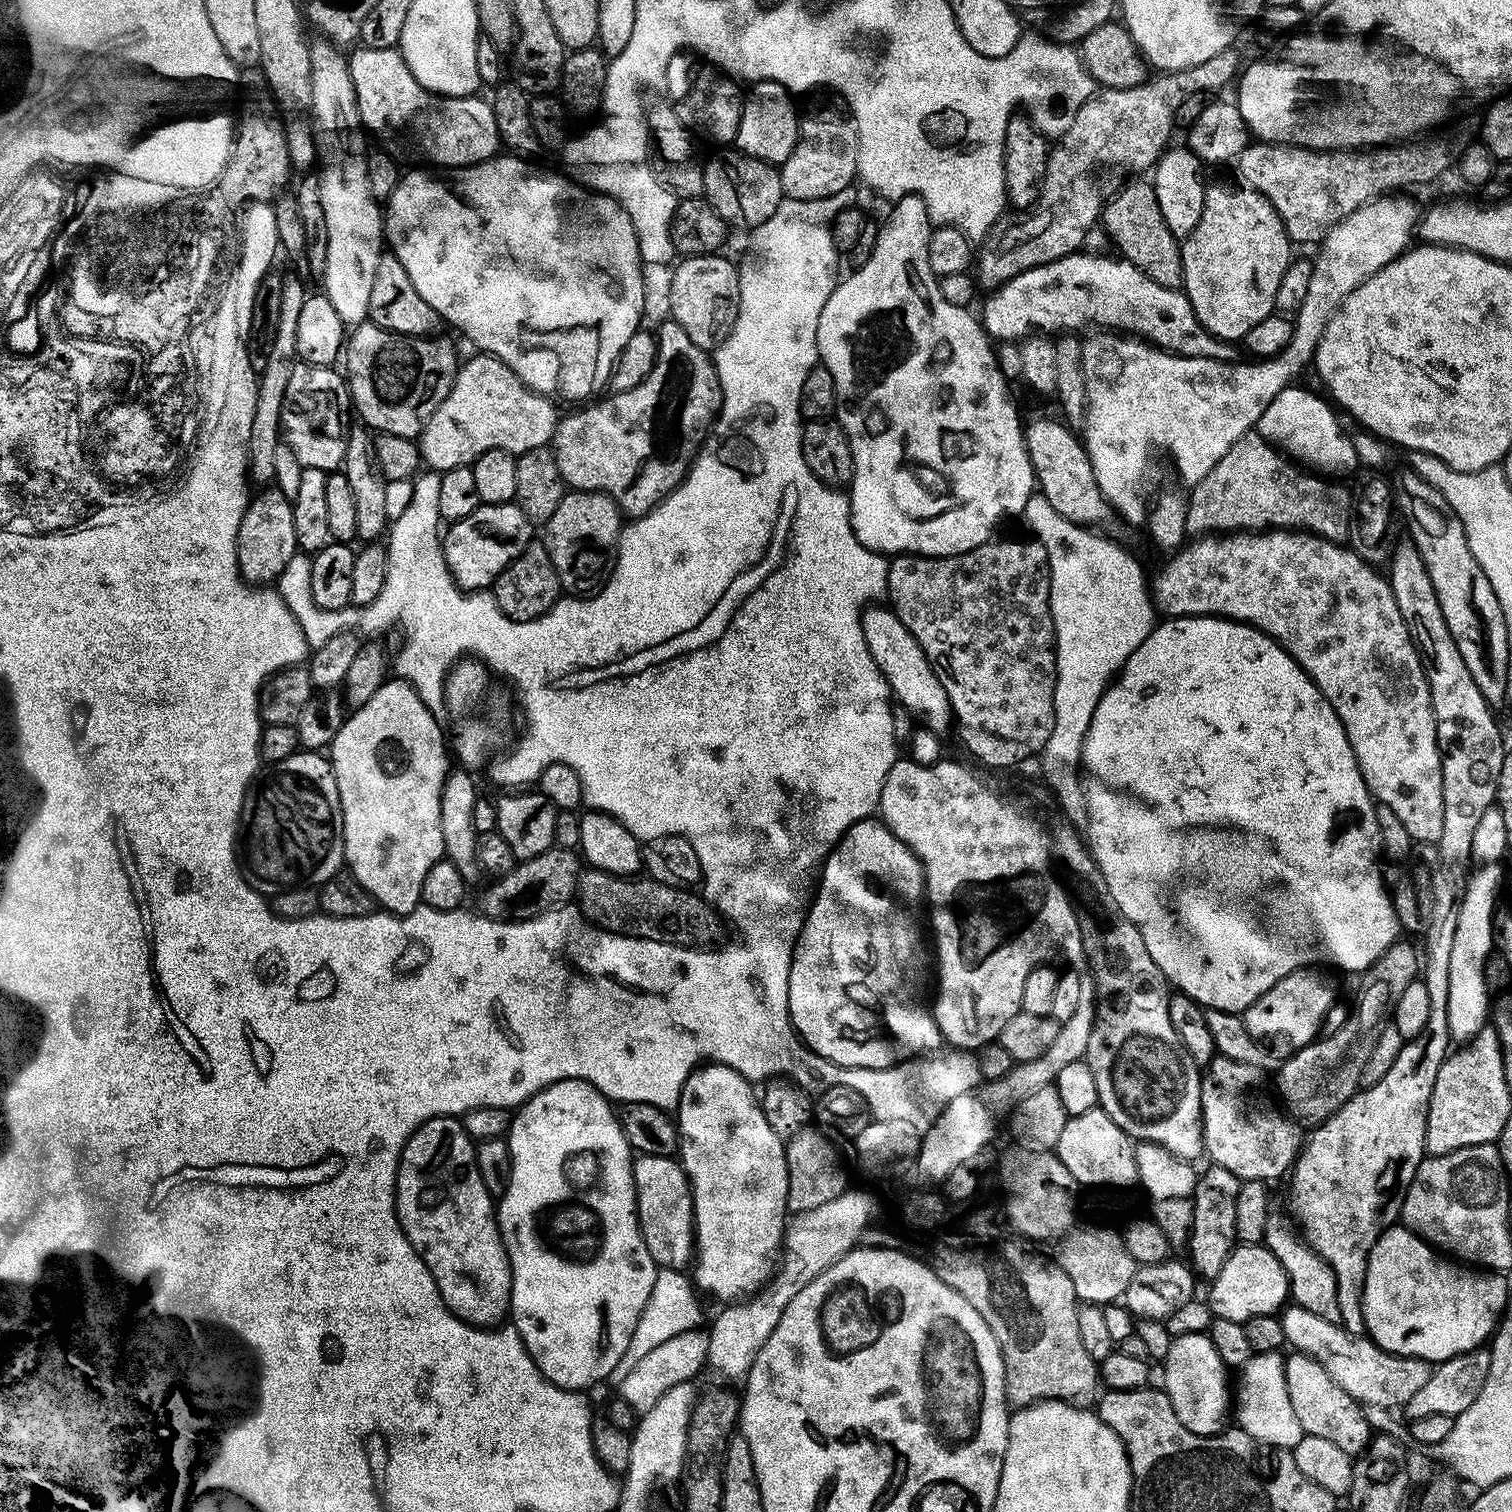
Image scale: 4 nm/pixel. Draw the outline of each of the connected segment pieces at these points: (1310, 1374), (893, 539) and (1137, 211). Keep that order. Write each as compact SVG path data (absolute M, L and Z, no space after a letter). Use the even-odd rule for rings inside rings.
M1294 1352L1291 1355L1285 1359L1288 1392L1304 1432L1309 1436L1329 1438L1330 1442L1352 1457L1361 1454L1372 1437L1370 1424L1362 1412L1363 1407L1334 1382L1321 1363L1304 1353Z
M904 196L891 205L892 213L885 224L879 225L880 233L874 246L874 254L870 254L870 262L866 266L855 269L851 274L839 281L836 289L830 294L826 306L822 306L822 314L818 318L816 345L820 351L819 359L823 367L834 374L836 399L838 404L838 422L844 427L848 441L852 447L854 458L854 474L850 485L850 515L852 531L856 533L858 542L871 552L881 554L915 554L916 556L956 556L959 552L968 552L989 539L997 531L996 527L1007 516L1019 517L1024 511L1026 502L1034 494L1034 473L1028 457L1028 446L1024 438L1024 428L1020 416L1016 413L1016 404L1008 397L1008 384L996 365L996 356L992 353L989 337L986 335L981 321L971 316L968 308L950 306L946 298L942 298L939 290L932 292L884 292L884 288L920 288L924 280L920 276L911 276L911 272L928 272L928 243L934 227L928 219L928 208L919 196Z
M1132 178L1120 193L1113 195L1104 205L1102 228L1112 235L1114 243L1120 247L1119 255L1129 260L1135 268L1141 268L1158 286L1167 288L1184 287L1184 267L1179 256L1181 241L1170 234L1170 226L1166 226L1166 218L1162 218L1162 210L1158 206L1158 198L1154 194L1151 183L1144 178ZM1164 251L1168 256L1156 256L1156 252Z

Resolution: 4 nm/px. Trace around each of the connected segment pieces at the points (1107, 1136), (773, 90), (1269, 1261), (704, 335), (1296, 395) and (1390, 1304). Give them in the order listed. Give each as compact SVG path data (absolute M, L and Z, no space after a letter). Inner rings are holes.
M1101 1115L1100 1120L1080 1119L1065 1119L1064 1129L1060 1135L1058 1152L1064 1159L1063 1166L1068 1173L1074 1174L1075 1179L1077 1176L1080 1180L1101 1180L1104 1183L1101 1185L1108 1190L1120 1190L1116 1188L1135 1185L1137 1183L1136 1153L1130 1143L1130 1137L1109 1116ZM1092 1140L1096 1140L1093 1148Z
M762 80L751 85L742 110L742 122L738 122L738 134L734 141L739 151L747 156L764 160L777 166L784 164L794 150L800 133L801 117L796 116L793 93L783 88L776 80Z
M1237 1243L1215 1276L1216 1281L1206 1295L1213 1317L1243 1322L1258 1314L1279 1313L1289 1303L1287 1272L1279 1258L1263 1243Z
M685 255L671 269L672 285L668 288L671 319L686 330L686 338L690 338L694 346L705 350L720 347L720 343L731 334L740 309L740 268L722 255Z
M1289 386L1282 389L1278 398L1274 398L1270 406L1266 406L1258 425L1261 438L1267 440L1281 453L1287 454L1293 461L1301 460L1302 463L1317 468L1312 470L1320 474L1348 472L1352 467L1356 468L1358 463L1352 437L1347 431L1344 433L1339 418L1332 413L1333 405L1327 399L1324 401L1322 397L1315 396L1312 392L1296 387Z
M1393 1226L1380 1235L1376 1245L1372 1247L1372 1253L1368 1255L1366 1286L1364 1287L1364 1327L1370 1333L1371 1339L1375 1341L1376 1345L1386 1352L1391 1352L1393 1356L1416 1357L1429 1362L1454 1360L1458 1356L1463 1356L1465 1352L1477 1351L1483 1345L1480 1343L1484 1339L1485 1343L1495 1333L1496 1326L1500 1323L1500 1318L1504 1314L1504 1308L1510 1302L1509 1297L1504 1297L1508 1292L1508 1284L1504 1280L1507 1279L1502 1278L1501 1273L1491 1270L1473 1270L1471 1267L1441 1254L1433 1245L1421 1240L1415 1232L1407 1227Z

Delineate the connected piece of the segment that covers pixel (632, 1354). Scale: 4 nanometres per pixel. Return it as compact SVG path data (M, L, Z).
M660 1268L657 1271L654 1286L650 1290L650 1298L646 1302L646 1306L638 1318L638 1326L630 1338L630 1346L626 1346L626 1354L622 1354L618 1366L614 1366L612 1371L610 1380L613 1385L619 1386L626 1378L626 1374L630 1374L630 1370L634 1370L634 1366L638 1366L638 1362L642 1362L642 1358L646 1358L646 1354L650 1354L650 1350L662 1346L662 1342L666 1342L666 1338L674 1338L674 1334L682 1334L691 1328L701 1327L700 1304L696 1301L698 1292L693 1281L689 1277L687 1280L684 1275L685 1273L678 1268Z

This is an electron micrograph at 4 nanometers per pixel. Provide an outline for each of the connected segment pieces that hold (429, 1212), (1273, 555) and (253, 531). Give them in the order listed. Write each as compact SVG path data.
M435 1116L428 1120L415 1134L404 1143L400 1151L400 1165L396 1171L396 1214L400 1217L400 1227L404 1229L406 1238L414 1246L416 1253L422 1258L424 1265L430 1270L434 1282L438 1286L440 1296L445 1306L449 1308L459 1320L473 1326L496 1326L500 1320L509 1315L512 1307L512 1264L508 1260L508 1252L504 1248L504 1239L500 1237L500 1226L498 1223L498 1208L494 1203L494 1197L486 1190L486 1182L482 1182L482 1174L478 1174L476 1165L476 1144L468 1137L466 1129L460 1125L461 1121L454 1116Z
M1279 530L1280 532L1236 532L1233 536L1228 536L1229 534L1205 534L1199 538L1193 539L1191 542L1185 543L1183 547L1179 550L1173 551L1172 556L1164 565L1160 568L1160 573L1156 577L1151 577L1150 580L1150 600L1154 605L1155 611L1157 613L1165 612L1163 615L1168 618L1179 618L1182 616L1218 616L1226 620L1235 620L1237 624L1248 624L1251 628L1256 628L1260 632L1265 632L1271 640L1276 641L1281 648L1285 648L1295 660L1296 665L1306 673L1306 675L1311 678L1316 684L1317 690L1325 696L1330 702L1330 706L1336 712L1336 716L1342 722L1344 727L1344 732L1348 735L1348 741L1350 746L1354 750L1356 755L1356 761L1360 767L1360 773L1362 778L1366 782L1369 792L1372 793L1373 797L1379 803L1390 806L1390 810L1394 810L1394 814L1398 814L1398 822L1402 822L1402 826L1406 826L1406 834L1410 834L1410 838L1417 845L1420 844L1430 844L1430 846L1436 846L1439 839L1442 838L1442 824L1443 824L1443 766L1441 764L1442 747L1439 741L1436 739L1436 726L1435 726L1435 714L1432 712L1431 706L1431 692L1428 689L1426 674L1423 672L1422 662L1419 661L1419 654L1416 653L1414 642L1411 641L1410 634L1407 633L1406 623L1403 622L1402 616L1398 612L1398 605L1395 602L1394 594L1391 592L1391 586L1389 581L1379 576L1377 569L1373 565L1367 564L1367 562L1361 558L1357 552L1352 551L1351 547L1345 546L1340 542L1333 542L1330 540L1325 540L1323 535L1320 534L1309 534L1304 530Z
M275 486L265 487L258 496L253 495L240 519L236 535L236 557L240 575L252 586L268 586L276 582L286 564L297 556L293 501Z

